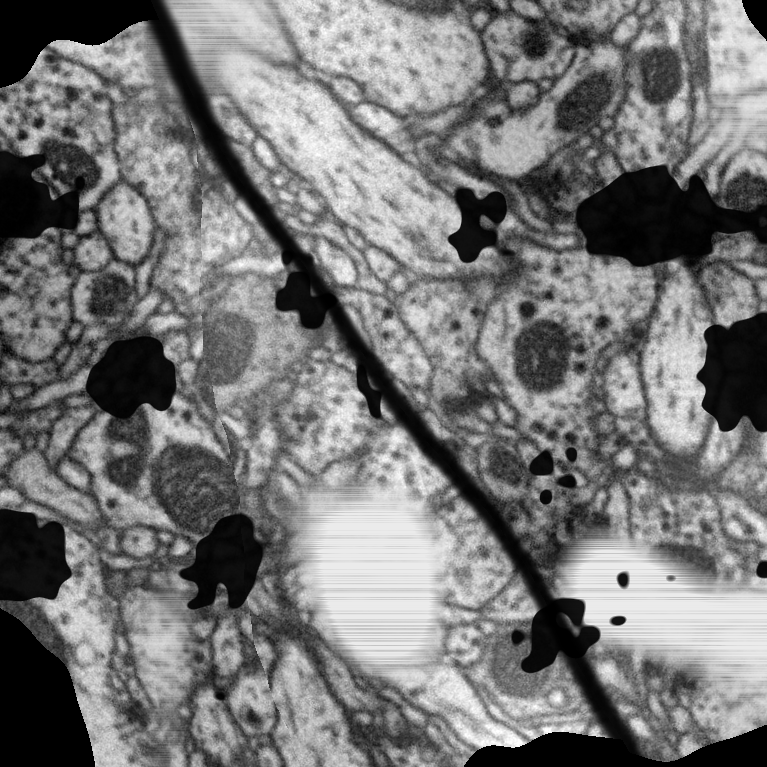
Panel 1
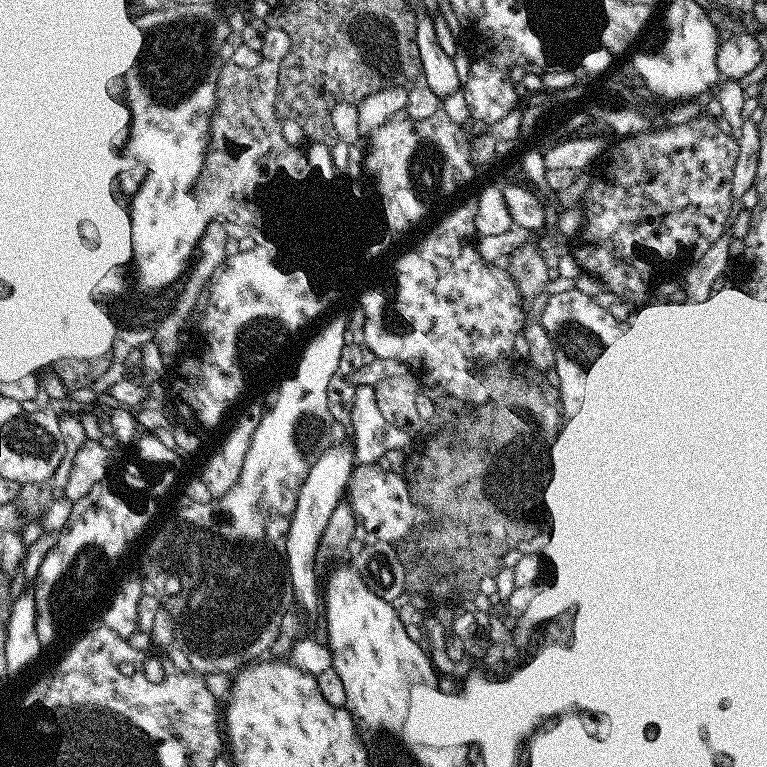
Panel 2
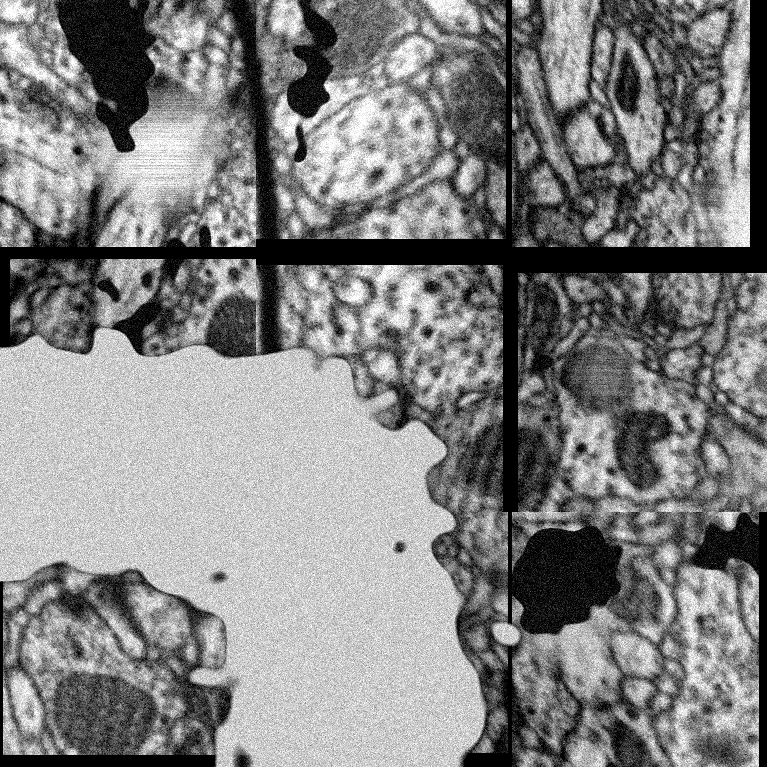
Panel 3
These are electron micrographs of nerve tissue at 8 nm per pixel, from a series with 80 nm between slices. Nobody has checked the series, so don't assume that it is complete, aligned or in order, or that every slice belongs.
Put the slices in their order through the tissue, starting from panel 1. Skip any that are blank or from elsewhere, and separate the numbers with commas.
1, 3, 2

